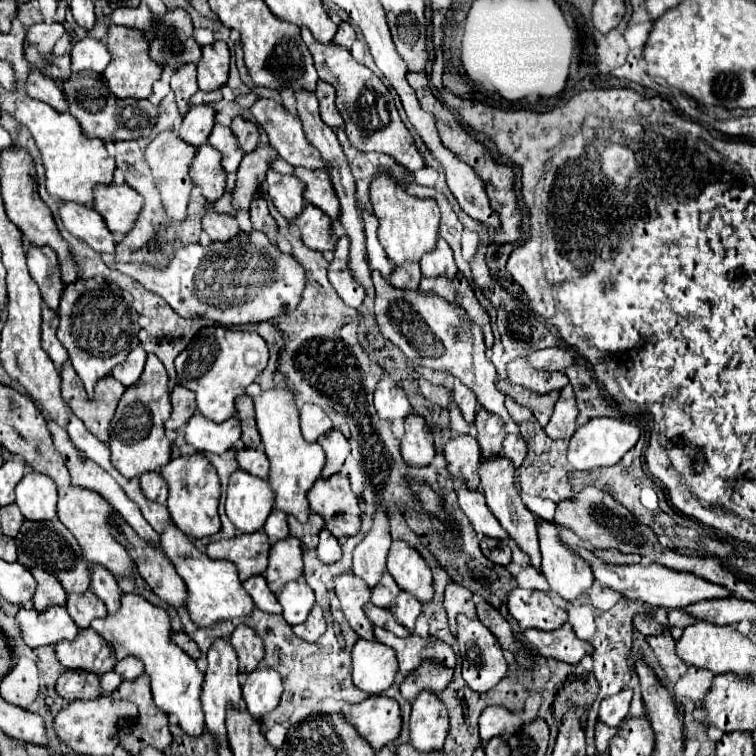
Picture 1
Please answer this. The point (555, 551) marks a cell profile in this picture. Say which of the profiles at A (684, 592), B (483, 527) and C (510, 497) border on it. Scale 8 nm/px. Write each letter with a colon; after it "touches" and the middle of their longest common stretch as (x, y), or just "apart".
A: touches (583, 559)
B: apart
C: touches (539, 547)

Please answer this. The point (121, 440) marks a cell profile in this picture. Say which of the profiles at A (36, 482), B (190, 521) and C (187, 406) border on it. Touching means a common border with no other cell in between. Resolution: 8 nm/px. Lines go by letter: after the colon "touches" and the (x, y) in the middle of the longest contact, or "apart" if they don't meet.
A: apart
B: touches (164, 480)
C: touches (171, 409)

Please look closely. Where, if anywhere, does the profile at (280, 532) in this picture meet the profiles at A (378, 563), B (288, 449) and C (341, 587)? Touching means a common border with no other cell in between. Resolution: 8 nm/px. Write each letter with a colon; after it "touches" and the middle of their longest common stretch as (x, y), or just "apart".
A: apart
B: touches (281, 510)
C: apart

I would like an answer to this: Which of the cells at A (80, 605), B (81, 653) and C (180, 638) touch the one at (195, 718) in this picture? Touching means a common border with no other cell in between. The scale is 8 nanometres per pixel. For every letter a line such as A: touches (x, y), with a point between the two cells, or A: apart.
A: touches (98, 618)
B: touches (106, 641)
C: touches (180, 647)

